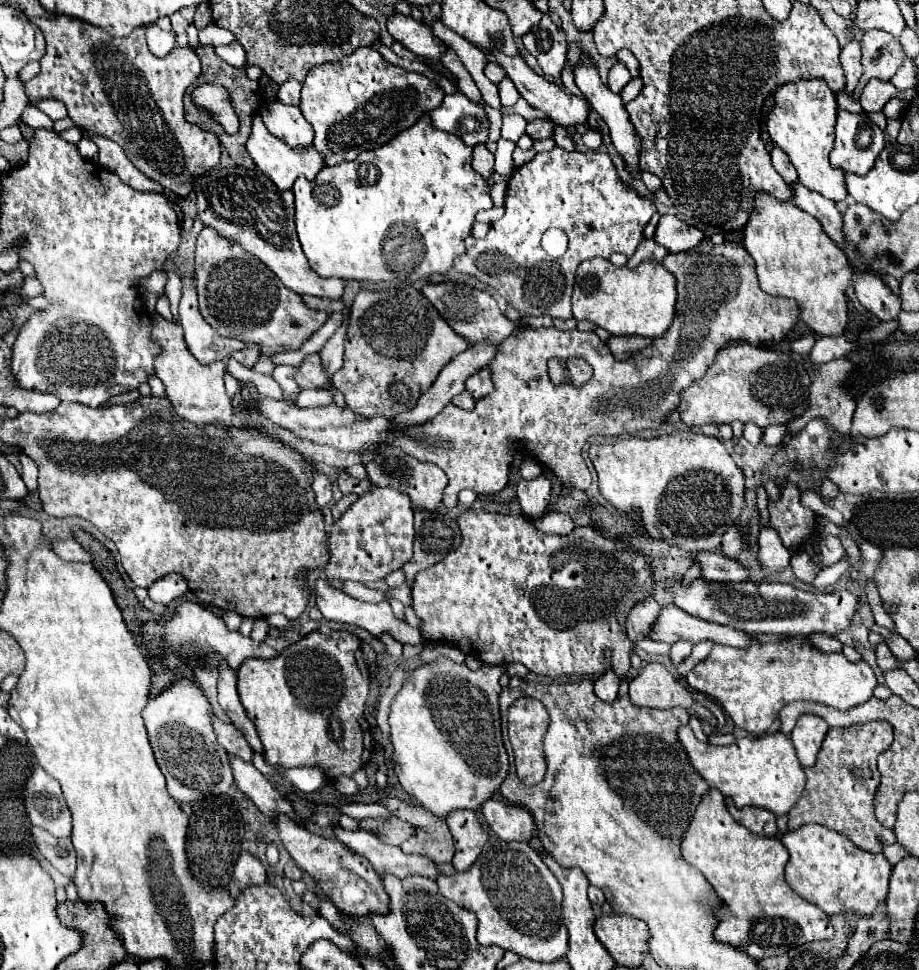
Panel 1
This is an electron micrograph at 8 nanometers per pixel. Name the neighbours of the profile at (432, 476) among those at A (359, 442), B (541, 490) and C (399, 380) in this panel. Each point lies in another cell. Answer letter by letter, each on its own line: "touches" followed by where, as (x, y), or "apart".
A: touches (422, 461)
B: apart
C: apart

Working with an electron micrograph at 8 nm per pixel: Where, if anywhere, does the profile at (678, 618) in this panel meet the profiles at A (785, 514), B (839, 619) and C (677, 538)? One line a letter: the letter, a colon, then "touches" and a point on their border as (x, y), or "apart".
A: apart
B: touches (711, 621)
C: apart

